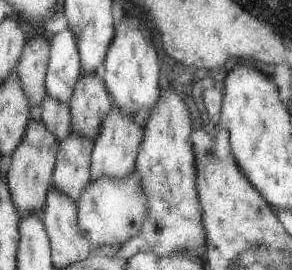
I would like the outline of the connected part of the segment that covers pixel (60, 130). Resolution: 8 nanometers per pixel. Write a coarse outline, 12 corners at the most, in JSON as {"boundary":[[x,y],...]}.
{"boundary":[[50,93],[40,101],[40,121],[64,141],[71,129],[69,105]]}

